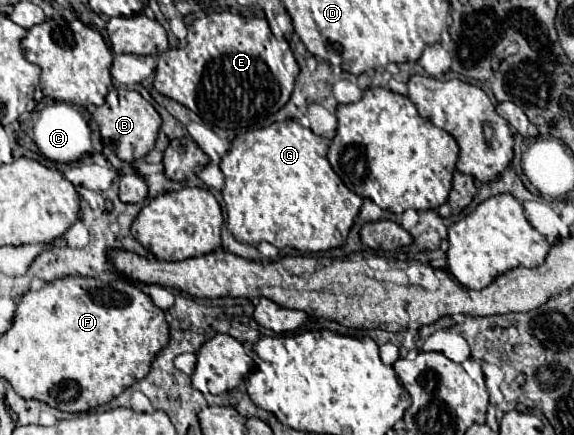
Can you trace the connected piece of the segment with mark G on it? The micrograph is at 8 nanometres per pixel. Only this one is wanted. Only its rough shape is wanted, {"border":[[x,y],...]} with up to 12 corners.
{"border":[[289,119],[225,155],[227,229],[319,253],[363,199]]}

